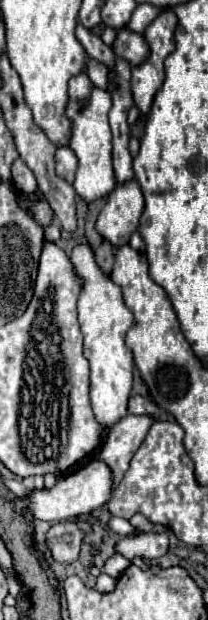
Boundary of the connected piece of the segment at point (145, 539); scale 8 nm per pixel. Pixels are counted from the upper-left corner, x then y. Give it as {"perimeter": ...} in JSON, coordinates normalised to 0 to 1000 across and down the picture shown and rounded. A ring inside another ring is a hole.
{"perimeter":[[[659,861],[649,868],[582,868],[553,881],[563,894],[639,903],[745,903],[784,897],[813,884],[813,865],[803,861]]]}

